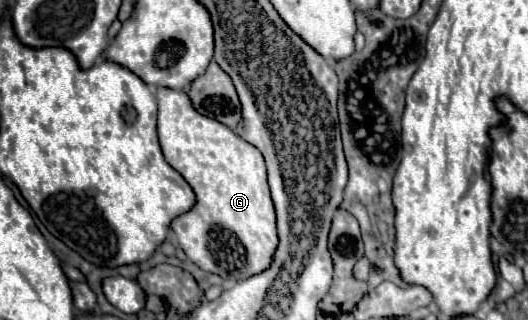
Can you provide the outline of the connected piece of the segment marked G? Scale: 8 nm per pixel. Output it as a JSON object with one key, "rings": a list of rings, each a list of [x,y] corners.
{"rings":[[[159,87],[157,101],[159,101],[159,143],[163,155],[167,163],[177,173],[181,173],[181,177],[193,187],[197,195],[195,207],[171,223],[171,229],[177,235],[181,249],[197,267],[219,275],[227,283],[243,281],[245,277],[263,273],[273,263],[273,253],[277,249],[277,217],[267,185],[267,169],[261,151],[251,143],[243,141],[237,133],[233,133],[219,121],[199,115],[191,107],[191,101],[183,91]]]}

